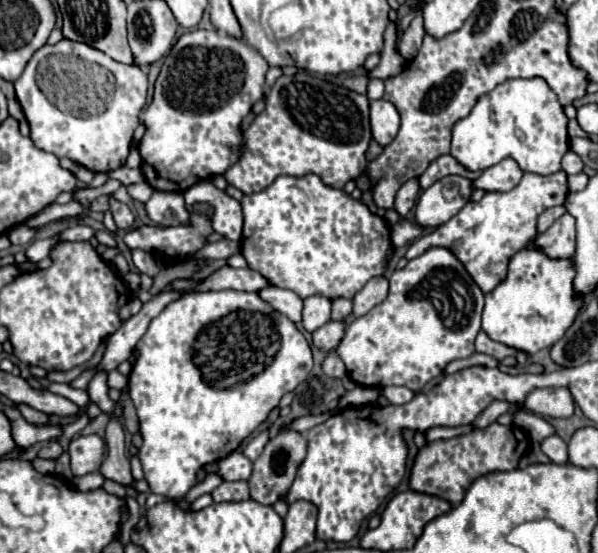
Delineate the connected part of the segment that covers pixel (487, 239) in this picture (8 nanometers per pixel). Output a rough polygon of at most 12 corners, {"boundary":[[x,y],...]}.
{"boundary":[[565,171],[469,201],[405,257],[449,247],[489,293],[563,205]]}

